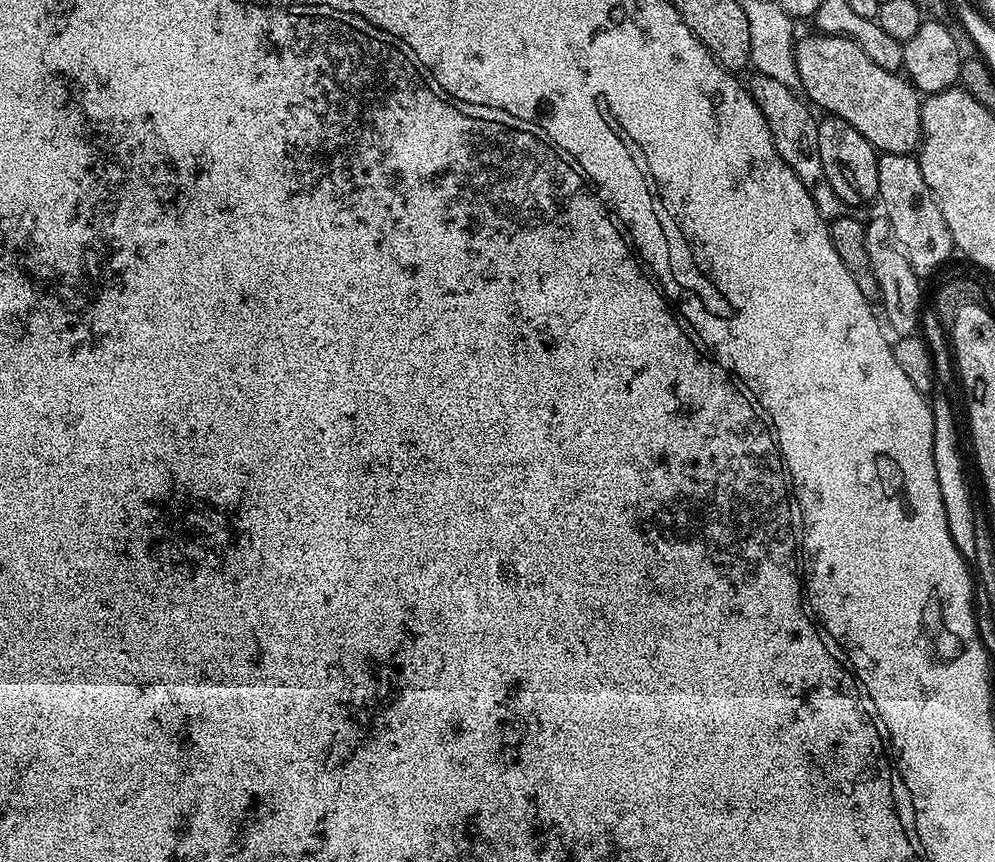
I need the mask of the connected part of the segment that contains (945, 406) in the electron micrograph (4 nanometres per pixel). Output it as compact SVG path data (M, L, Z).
M934 363L936 370L935 386L930 403L932 405L932 425L935 428L934 438L934 470L937 471L939 490L942 495L942 506L946 509L946 522L950 538L958 552L967 560L975 559L977 554L976 516L972 508L972 488L968 485L968 476L964 473L964 460L960 457L960 432L956 429L956 416L952 413L952 404L946 394L948 390L948 374L950 364Z

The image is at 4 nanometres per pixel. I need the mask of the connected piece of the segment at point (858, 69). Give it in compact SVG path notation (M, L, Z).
M815 34L816 36L801 35L796 42L796 65L798 78L803 95L813 105L821 108L821 113L842 118L845 124L854 126L862 138L866 138L869 146L883 154L912 154L919 149L922 143L920 134L920 106L921 93L912 86L912 81L901 75L900 72L882 70L858 42L854 42L843 34Z

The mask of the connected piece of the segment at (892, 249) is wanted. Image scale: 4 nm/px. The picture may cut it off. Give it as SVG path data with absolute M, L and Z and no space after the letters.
M877 214L871 221L865 223L866 230L866 254L870 254L870 270L874 270L874 278L878 278L878 290L880 291L879 303L884 304L883 319L888 319L887 327L893 328L897 337L910 336L917 331L922 320L922 307L920 308L920 284L921 277L917 276L910 266L910 258L906 258L906 250L894 238L894 227L890 226L888 217Z

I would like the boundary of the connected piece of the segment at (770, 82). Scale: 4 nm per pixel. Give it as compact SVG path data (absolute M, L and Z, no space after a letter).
M753 71L751 75L752 77L746 80L748 93L750 98L754 98L758 110L762 110L762 118L766 118L766 126L770 126L770 134L774 138L774 146L782 162L786 162L786 166L790 166L790 170L798 174L798 178L814 198L814 206L818 206L818 210L825 218L835 218L841 215L842 205L838 194L834 194L822 170L820 147L816 141L817 117L808 116L809 105L793 89L782 86L782 82L777 82L774 78L766 78L766 74L761 72Z

